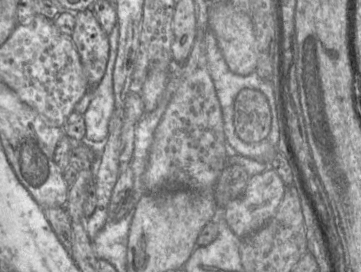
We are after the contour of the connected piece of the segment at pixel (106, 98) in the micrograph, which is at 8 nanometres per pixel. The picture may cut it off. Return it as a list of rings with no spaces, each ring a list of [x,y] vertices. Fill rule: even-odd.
[[[118,23],[109,35],[109,43],[109,59],[105,74],[96,86],[90,88],[93,93],[93,99],[87,111],[83,114],[86,125],[85,138],[95,142],[100,142],[107,138],[109,121],[115,110],[113,71],[119,45]]]

